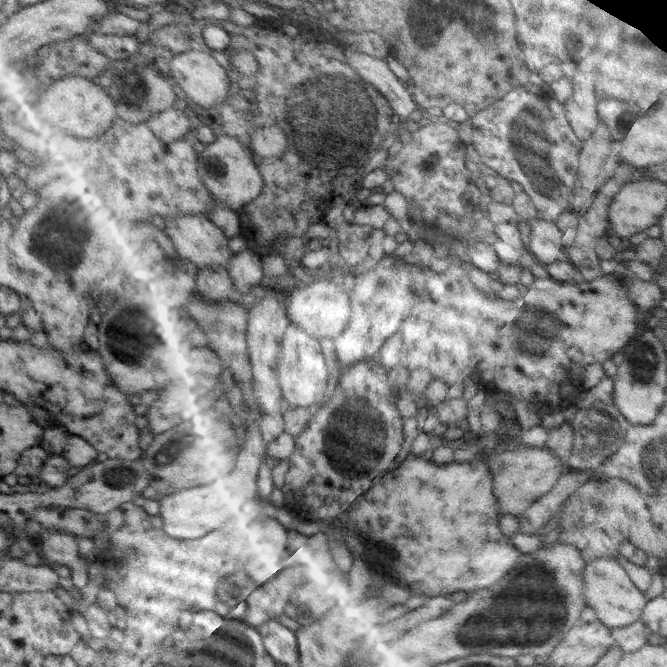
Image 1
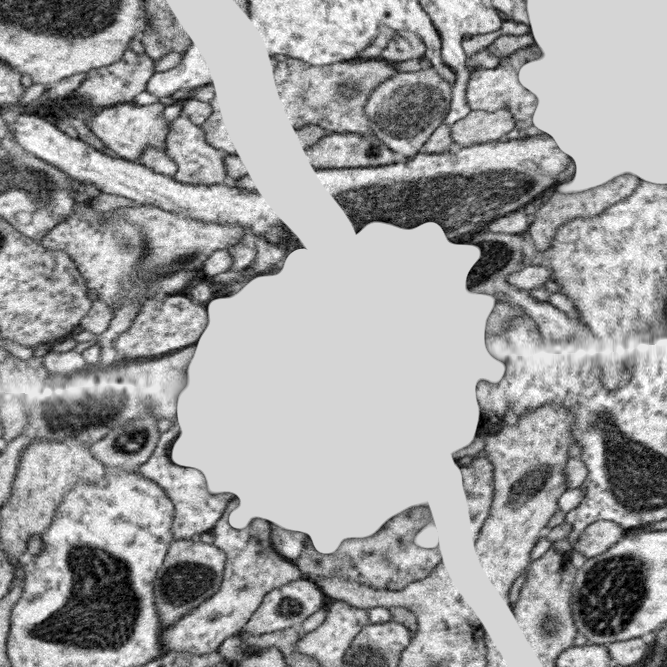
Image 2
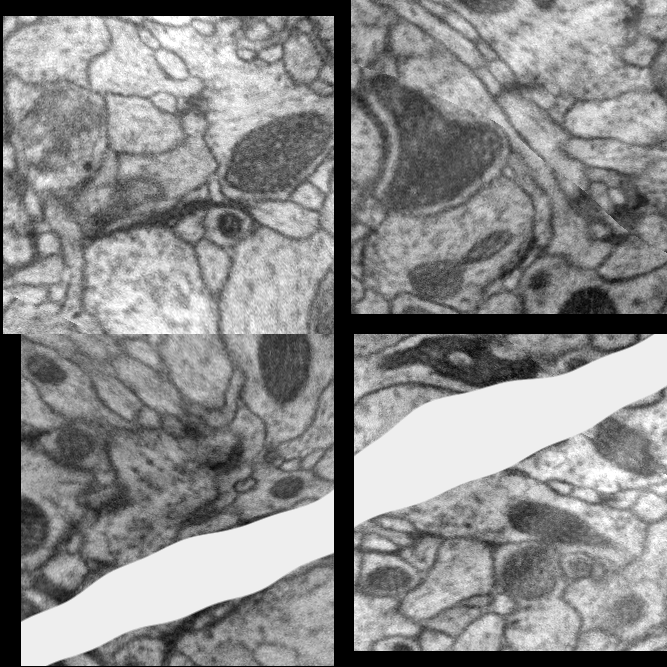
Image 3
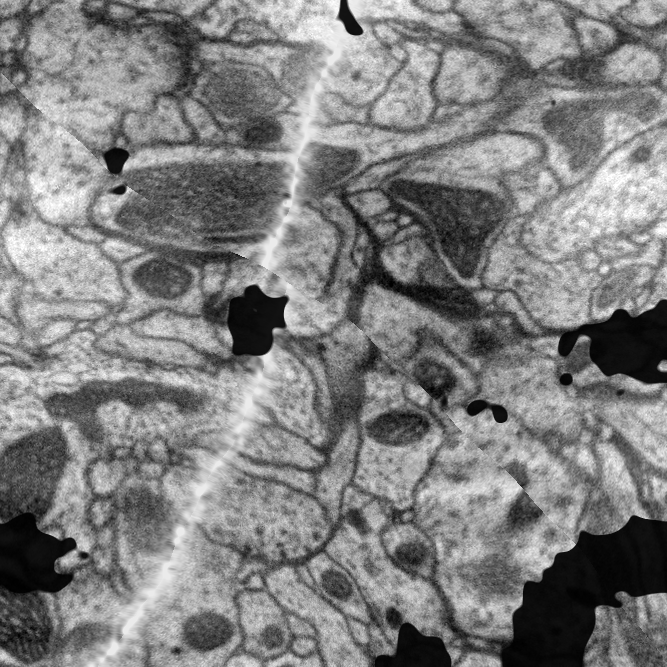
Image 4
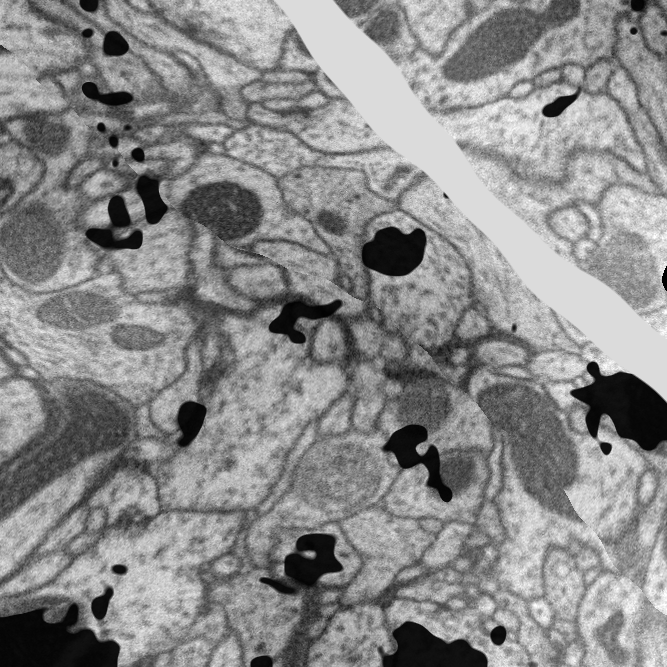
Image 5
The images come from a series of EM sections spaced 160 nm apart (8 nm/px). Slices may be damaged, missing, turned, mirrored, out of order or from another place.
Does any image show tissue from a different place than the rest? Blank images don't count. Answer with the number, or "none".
1

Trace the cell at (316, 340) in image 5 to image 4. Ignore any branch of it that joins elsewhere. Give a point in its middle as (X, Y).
(368, 205)

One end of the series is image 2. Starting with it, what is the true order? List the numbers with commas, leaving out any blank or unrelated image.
2, 4, 3, 5

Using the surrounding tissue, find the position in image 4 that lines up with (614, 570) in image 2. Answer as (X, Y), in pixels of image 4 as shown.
(30, 599)

